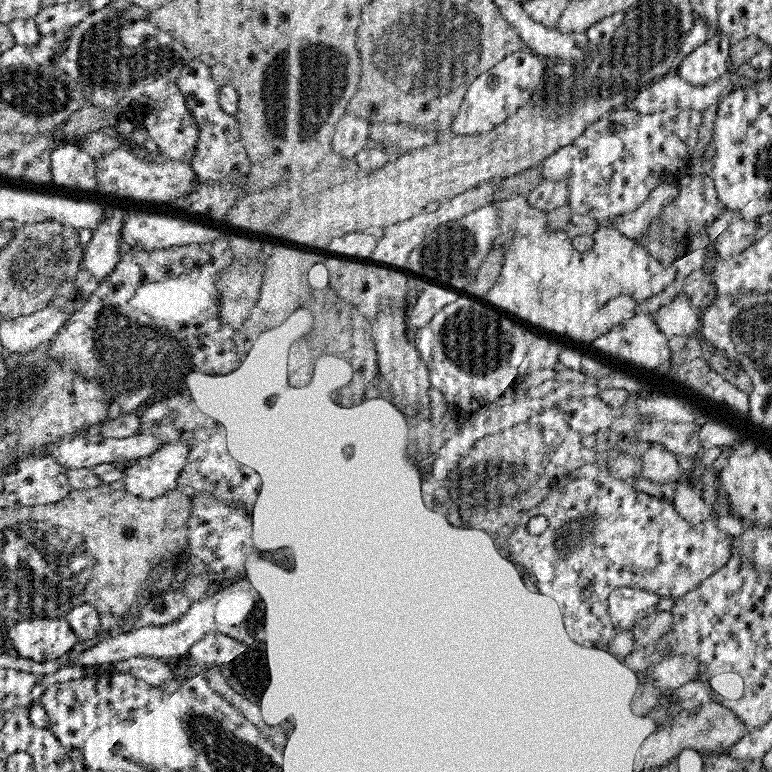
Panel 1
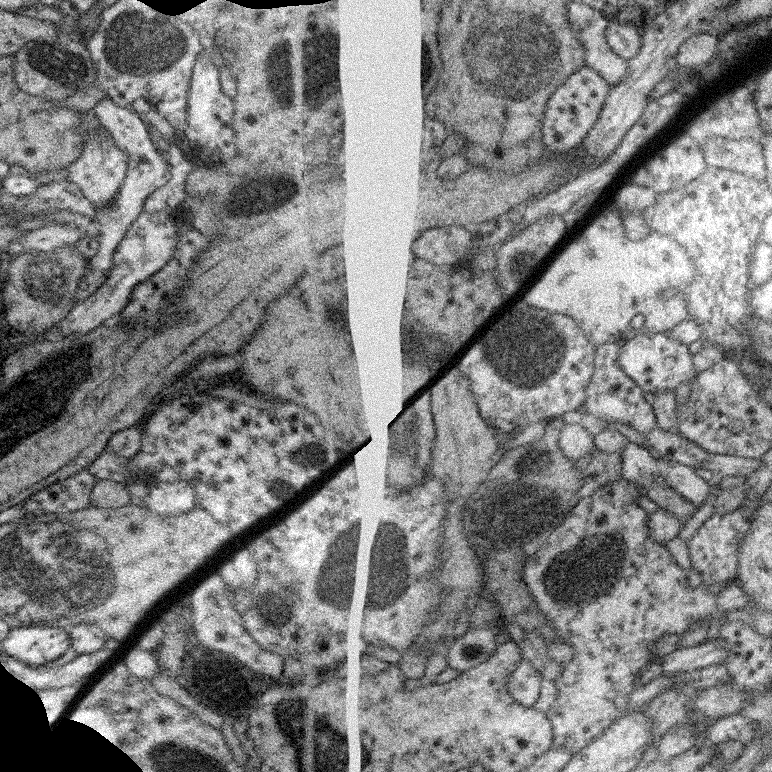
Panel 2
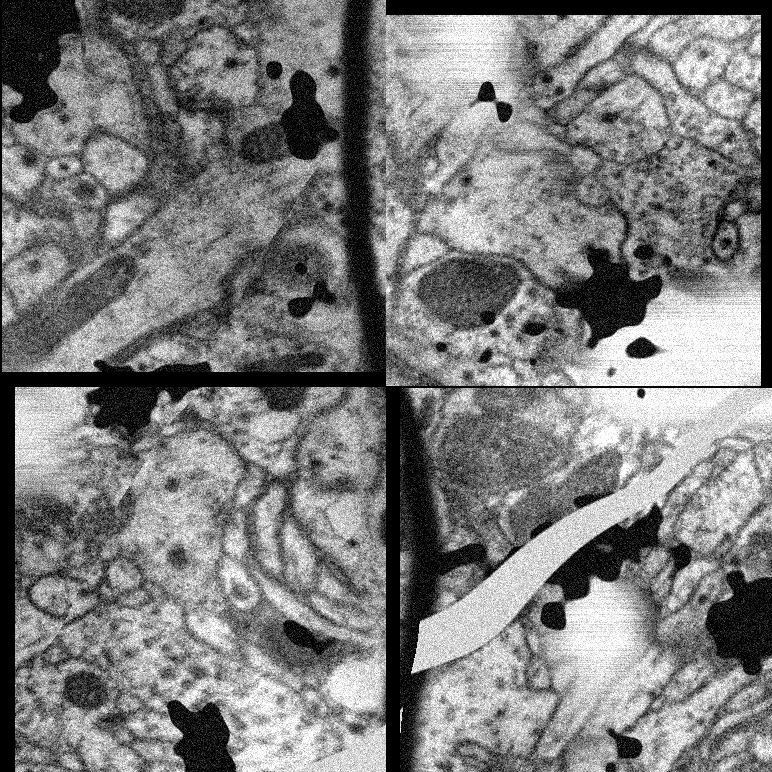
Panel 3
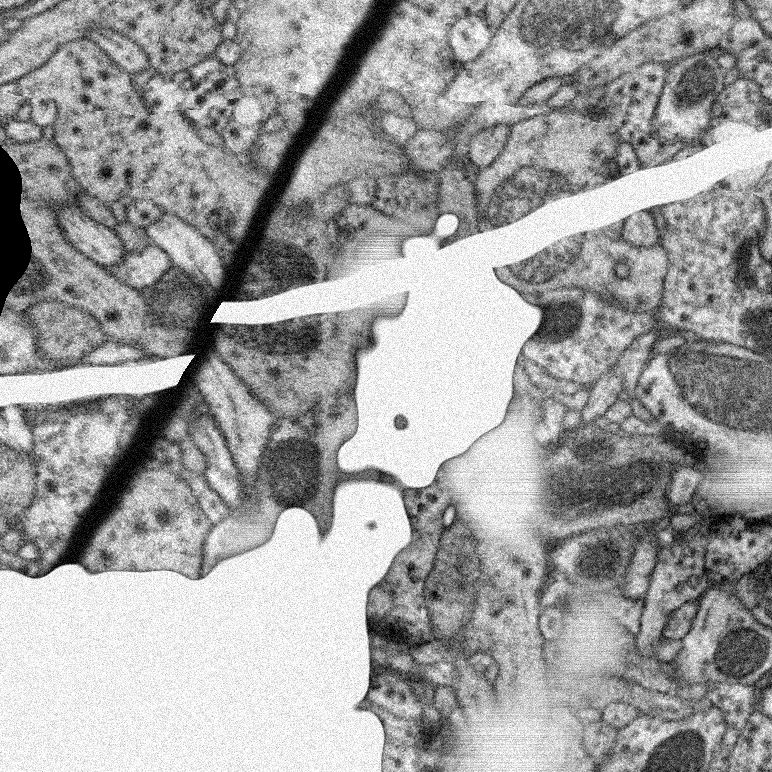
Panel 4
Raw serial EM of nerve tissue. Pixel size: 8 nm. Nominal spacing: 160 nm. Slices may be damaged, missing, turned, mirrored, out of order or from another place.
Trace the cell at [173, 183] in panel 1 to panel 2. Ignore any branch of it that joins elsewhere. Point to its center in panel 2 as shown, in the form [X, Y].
[145, 171]

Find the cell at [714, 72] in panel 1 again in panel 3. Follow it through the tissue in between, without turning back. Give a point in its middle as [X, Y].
[707, 59]

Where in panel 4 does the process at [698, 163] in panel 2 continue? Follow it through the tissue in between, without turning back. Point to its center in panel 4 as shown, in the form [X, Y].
[627, 113]

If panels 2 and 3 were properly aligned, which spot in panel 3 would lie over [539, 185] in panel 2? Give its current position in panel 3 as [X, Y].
[451, 120]

